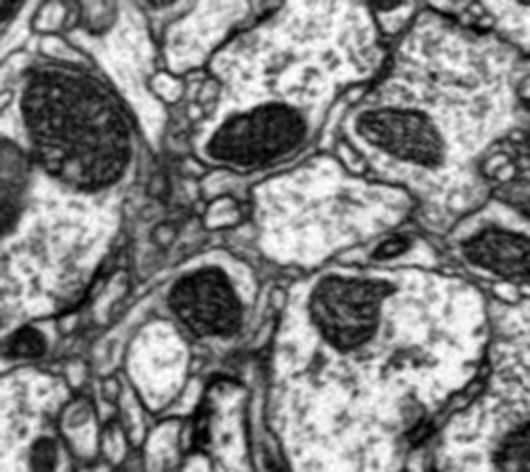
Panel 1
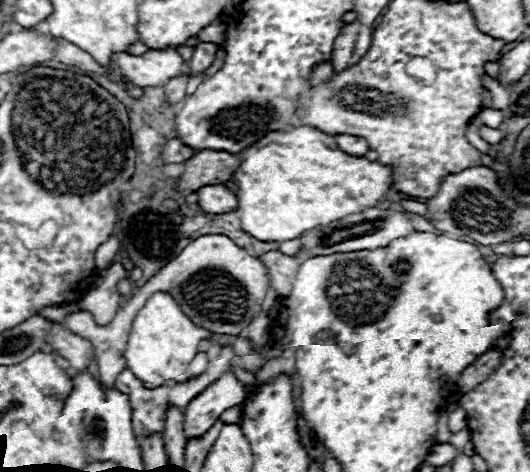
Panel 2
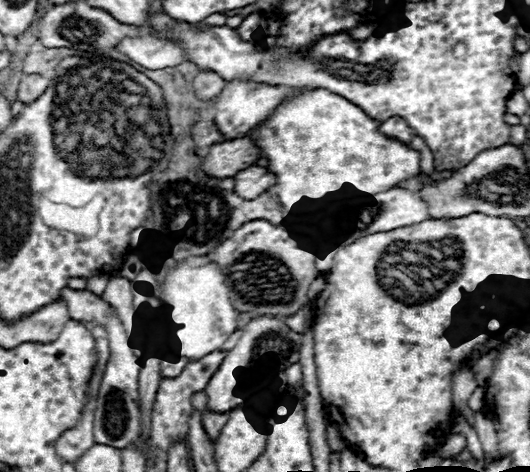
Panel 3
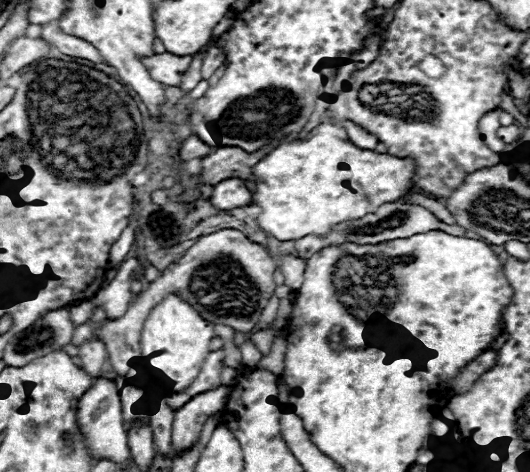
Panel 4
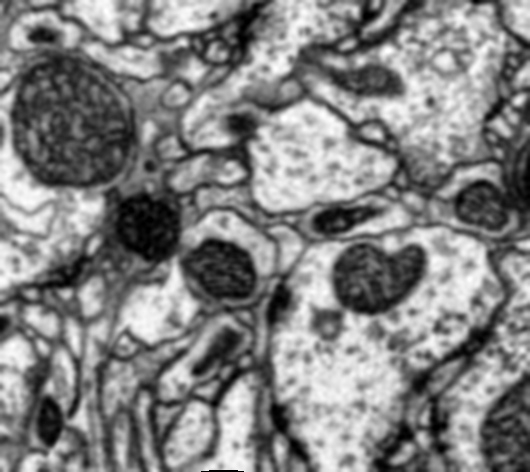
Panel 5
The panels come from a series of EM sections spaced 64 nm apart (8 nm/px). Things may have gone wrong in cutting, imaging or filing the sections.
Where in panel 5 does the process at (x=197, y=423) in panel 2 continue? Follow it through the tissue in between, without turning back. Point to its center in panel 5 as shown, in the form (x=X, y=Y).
(x=222, y=339)

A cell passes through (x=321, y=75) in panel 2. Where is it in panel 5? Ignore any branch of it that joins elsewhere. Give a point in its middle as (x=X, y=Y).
(x=347, y=46)

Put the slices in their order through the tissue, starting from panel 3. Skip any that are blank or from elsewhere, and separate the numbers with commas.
3, 5, 2, 4, 1

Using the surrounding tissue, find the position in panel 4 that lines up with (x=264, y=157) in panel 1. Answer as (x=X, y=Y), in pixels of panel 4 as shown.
(x=271, y=134)

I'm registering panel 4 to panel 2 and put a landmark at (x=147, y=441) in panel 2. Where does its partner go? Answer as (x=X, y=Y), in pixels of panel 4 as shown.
(x=136, y=444)

